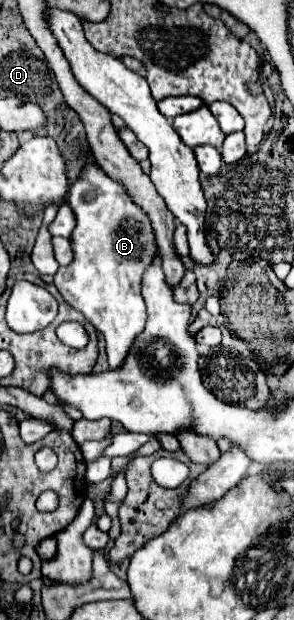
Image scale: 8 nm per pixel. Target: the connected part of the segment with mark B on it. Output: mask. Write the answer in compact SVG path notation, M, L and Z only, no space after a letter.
M86 165L78 181L70 189L68 205L76 215L76 229L70 235L74 261L68 267L60 267L54 275L54 285L58 287L62 299L78 309L88 323L92 323L106 339L106 353L110 367L120 367L134 337L144 329L146 305L140 295L140 279L144 269L152 263L152 253L156 251L156 239L152 225L144 211L132 203L124 187L110 179L98 165Z

